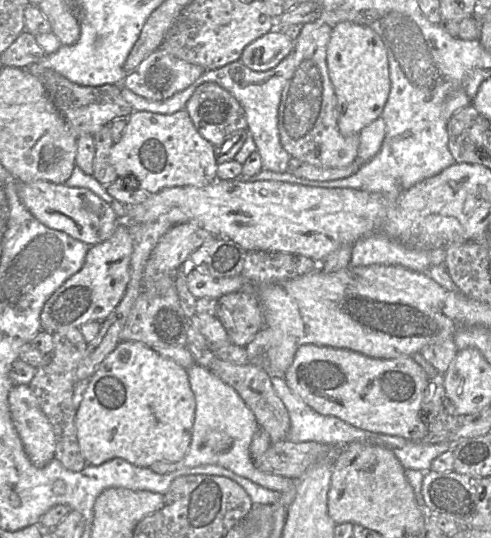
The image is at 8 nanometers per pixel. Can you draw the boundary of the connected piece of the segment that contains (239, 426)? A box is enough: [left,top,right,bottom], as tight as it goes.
[181,363,294,493]

